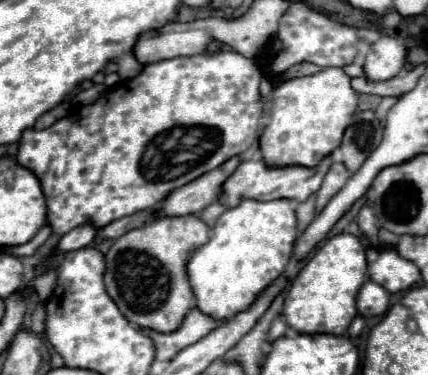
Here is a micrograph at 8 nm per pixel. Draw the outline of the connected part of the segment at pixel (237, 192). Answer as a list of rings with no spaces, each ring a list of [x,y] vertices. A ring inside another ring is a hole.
[[[331,156],[323,158],[319,166],[315,168],[303,168],[303,166],[289,166],[289,168],[267,168],[261,160],[249,160],[249,162],[241,162],[237,166],[237,170],[223,182],[221,188],[221,196],[219,200],[223,200],[223,204],[227,208],[235,208],[235,204],[239,204],[239,200],[251,198],[251,200],[279,200],[279,198],[287,198],[287,200],[297,200],[297,202],[305,202],[311,194],[315,194],[321,188],[321,178],[325,178],[329,166],[331,166]]]

